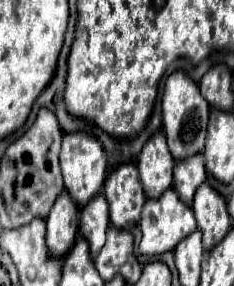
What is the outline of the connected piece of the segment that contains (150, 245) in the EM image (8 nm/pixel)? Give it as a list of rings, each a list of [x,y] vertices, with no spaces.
[[[170,188],[158,200],[146,200],[138,226],[142,230],[140,252],[154,256],[174,250],[180,240],[196,230],[196,220],[192,208]]]

